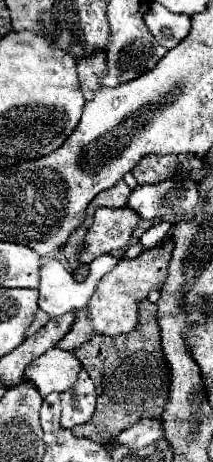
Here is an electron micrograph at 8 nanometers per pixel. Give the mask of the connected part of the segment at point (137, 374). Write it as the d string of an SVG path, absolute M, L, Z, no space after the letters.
M142 300L140 322L138 328L134 328L134 332L120 336L94 336L78 350L74 350L74 356L82 362L92 382L96 384L96 394L98 394L96 412L92 420L74 428L76 436L86 436L106 446L112 440L112 436L134 426L142 418L162 420L170 392L170 368L162 352L156 312L158 304Z

